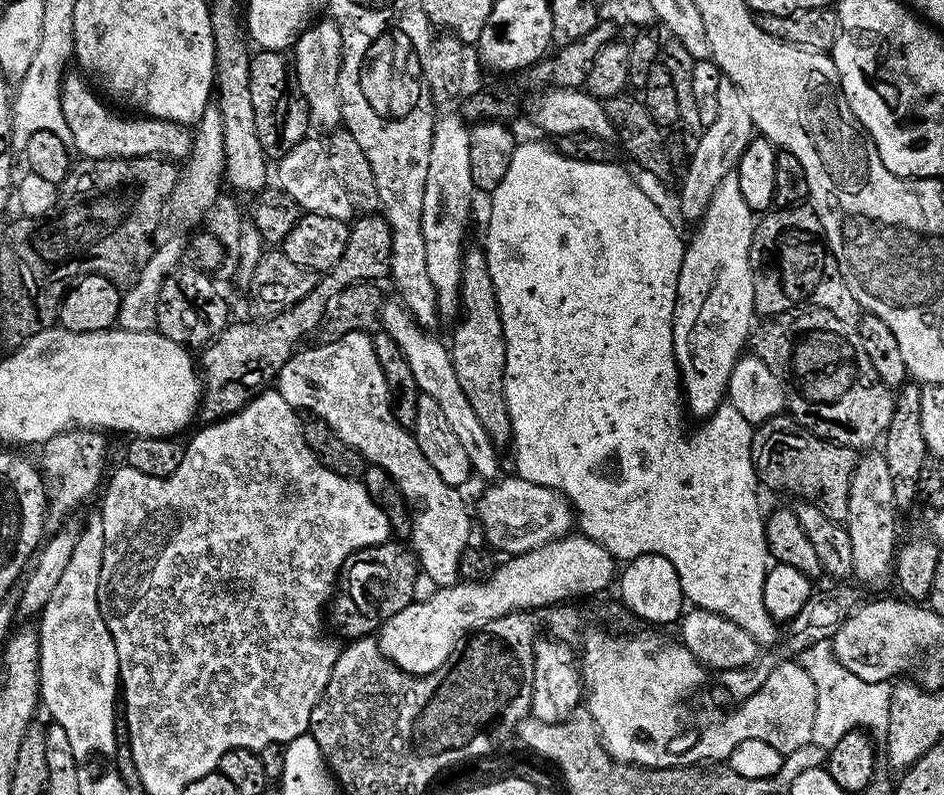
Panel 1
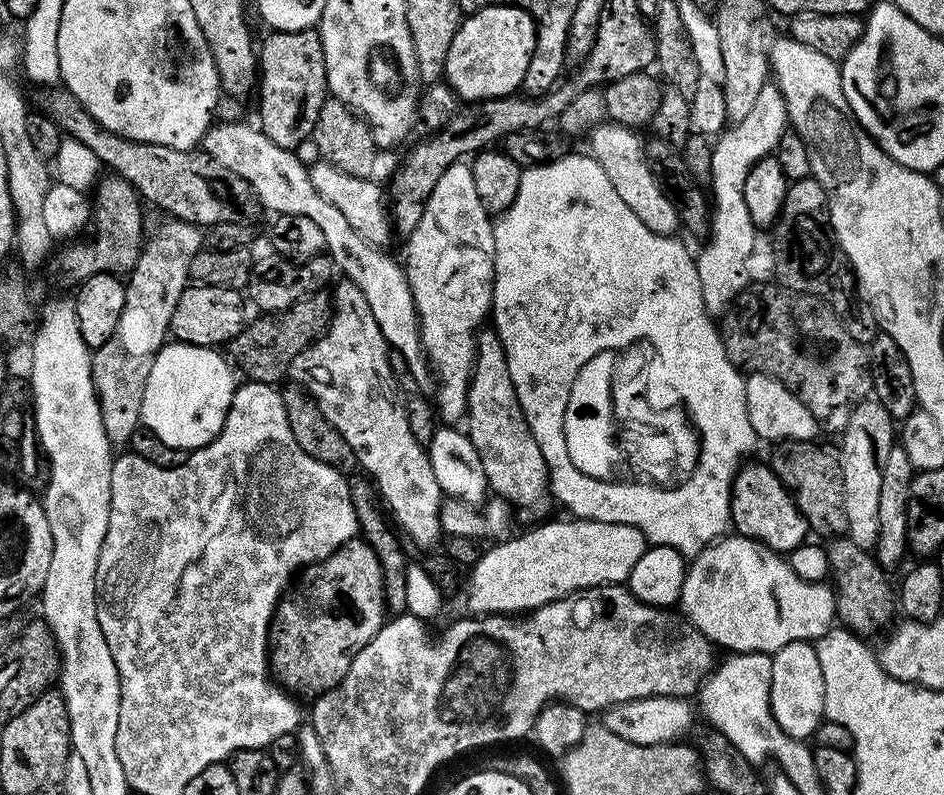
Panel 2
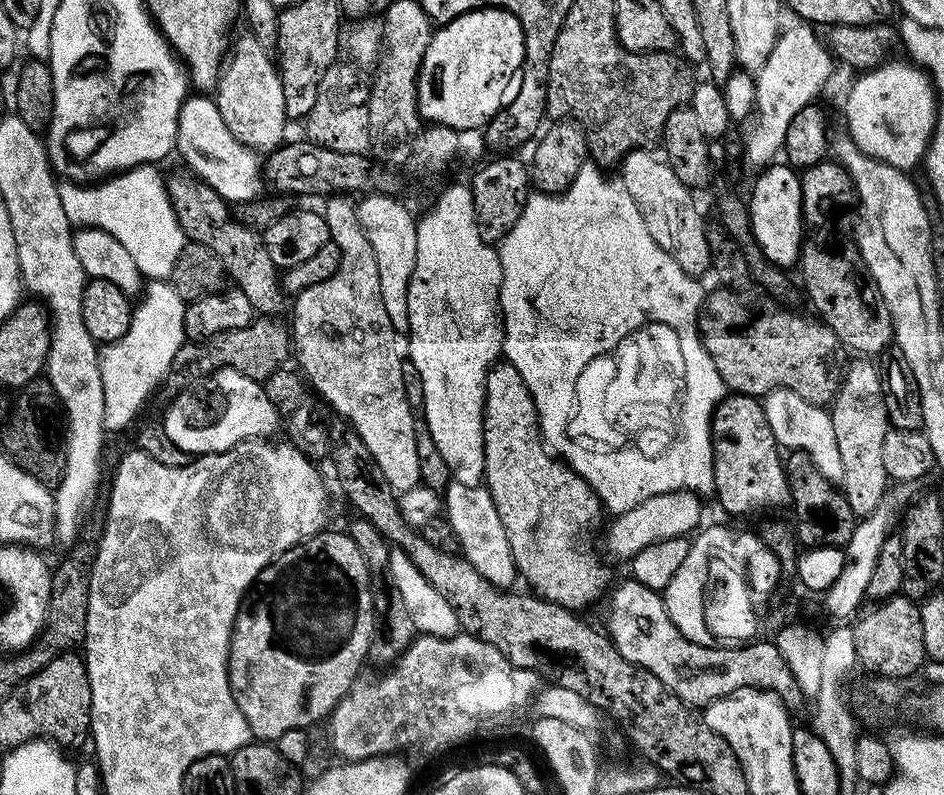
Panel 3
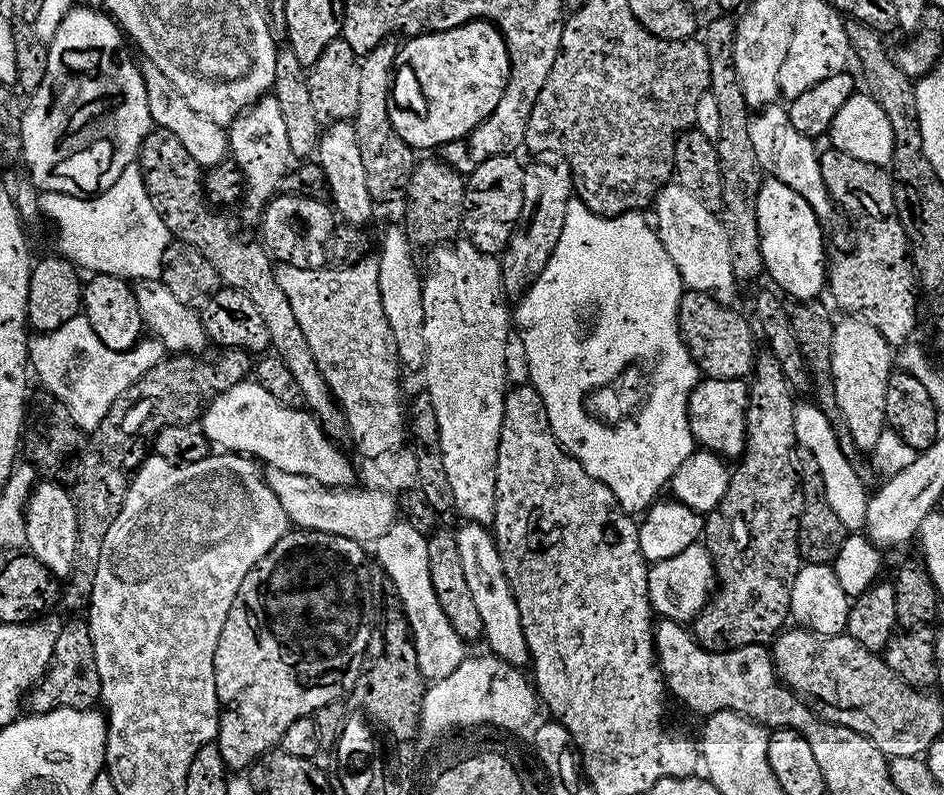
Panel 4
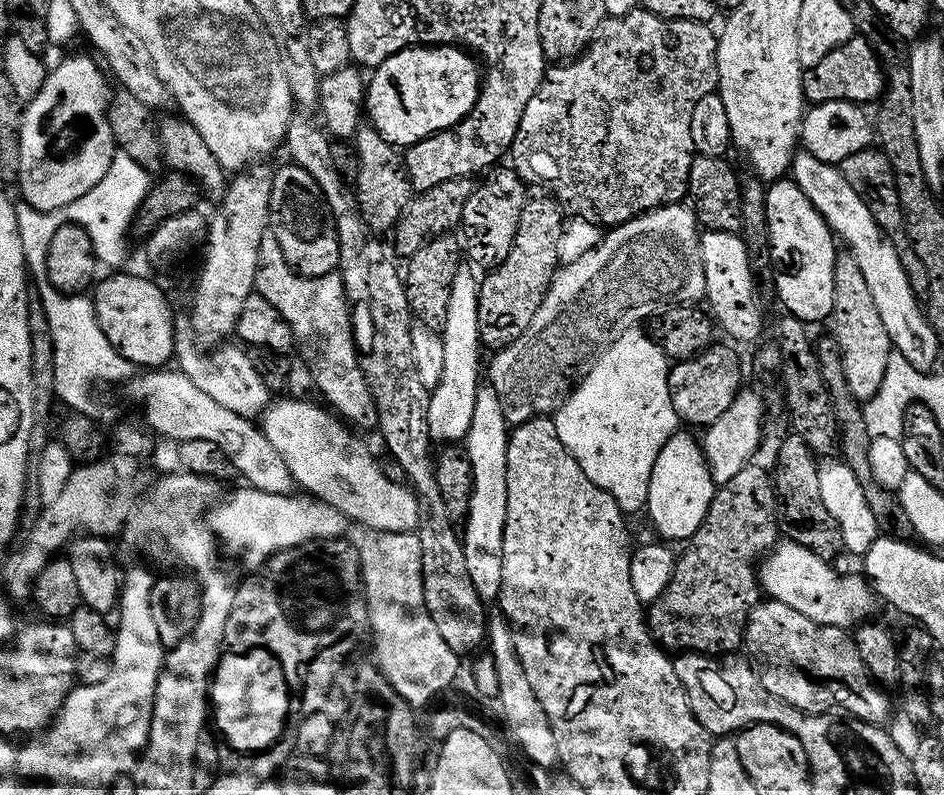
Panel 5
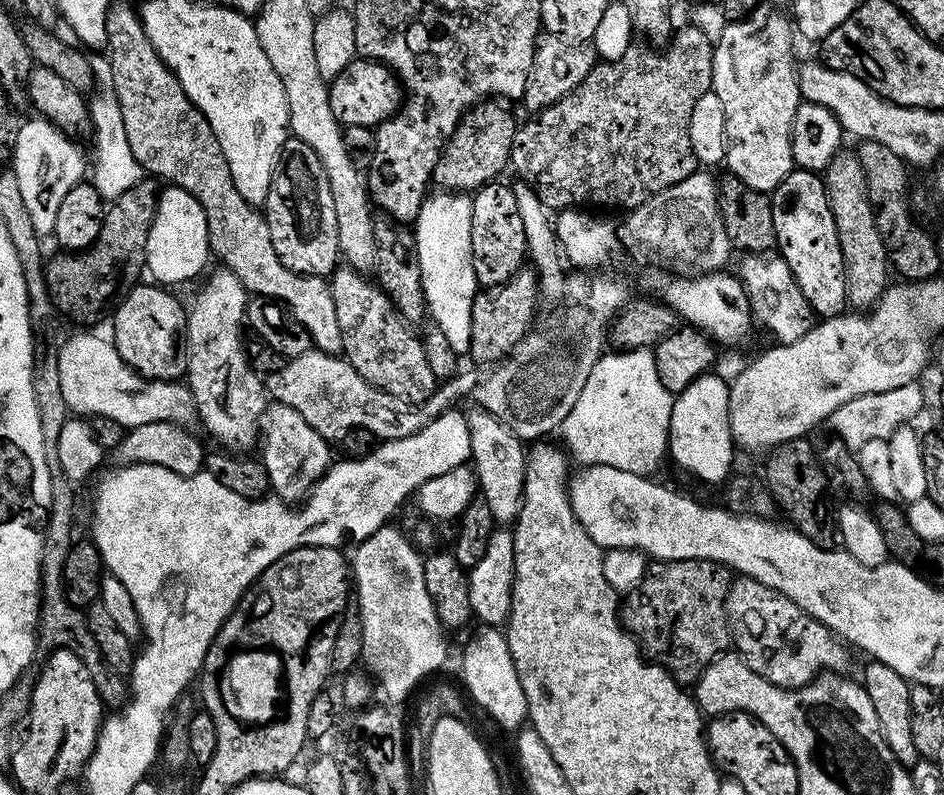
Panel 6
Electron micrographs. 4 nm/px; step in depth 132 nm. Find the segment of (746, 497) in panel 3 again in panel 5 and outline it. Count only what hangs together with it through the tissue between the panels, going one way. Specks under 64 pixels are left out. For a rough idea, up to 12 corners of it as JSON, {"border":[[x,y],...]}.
{"border":[[713,342],[668,370],[677,417],[707,426],[740,393],[740,356]]}

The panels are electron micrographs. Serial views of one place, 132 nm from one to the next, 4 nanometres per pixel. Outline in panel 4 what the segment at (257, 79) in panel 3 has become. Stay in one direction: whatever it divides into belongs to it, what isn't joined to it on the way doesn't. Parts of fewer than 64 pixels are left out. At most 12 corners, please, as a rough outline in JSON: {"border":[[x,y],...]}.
{"border":[[275,96],[226,135],[244,175],[244,216],[259,221],[294,160]]}

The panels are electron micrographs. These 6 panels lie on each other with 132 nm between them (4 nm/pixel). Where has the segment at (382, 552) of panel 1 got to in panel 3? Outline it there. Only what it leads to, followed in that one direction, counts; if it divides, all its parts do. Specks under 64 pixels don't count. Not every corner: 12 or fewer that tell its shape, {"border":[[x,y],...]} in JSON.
{"border":[[347,531],[268,563],[232,627],[253,737],[331,716],[368,660]]}

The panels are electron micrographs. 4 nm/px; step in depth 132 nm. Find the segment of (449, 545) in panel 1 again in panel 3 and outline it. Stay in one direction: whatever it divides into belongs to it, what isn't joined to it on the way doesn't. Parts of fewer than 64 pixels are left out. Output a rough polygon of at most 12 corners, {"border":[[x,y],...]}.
{"border":[[349,195],[343,250],[295,293],[290,336],[317,397],[386,482],[420,484],[417,417],[378,262]]}

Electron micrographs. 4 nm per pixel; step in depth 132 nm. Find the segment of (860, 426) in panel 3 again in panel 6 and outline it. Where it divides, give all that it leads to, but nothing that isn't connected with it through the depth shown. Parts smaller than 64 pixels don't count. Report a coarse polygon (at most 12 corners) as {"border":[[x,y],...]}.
{"border":[[841,150],[822,179],[848,304],[871,309],[890,265],[866,170]]}

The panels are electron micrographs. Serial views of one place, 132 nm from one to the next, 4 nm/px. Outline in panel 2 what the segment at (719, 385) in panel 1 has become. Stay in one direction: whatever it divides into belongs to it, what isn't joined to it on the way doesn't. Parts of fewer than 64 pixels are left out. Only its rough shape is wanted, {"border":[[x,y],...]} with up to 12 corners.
{"border":[[764,85],[712,144],[712,226],[695,253],[716,318],[749,287],[758,226],[746,174],[789,127]]}

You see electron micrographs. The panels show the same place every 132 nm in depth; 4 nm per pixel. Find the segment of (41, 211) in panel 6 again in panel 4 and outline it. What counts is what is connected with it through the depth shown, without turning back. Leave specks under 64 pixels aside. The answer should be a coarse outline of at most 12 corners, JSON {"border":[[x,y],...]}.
{"border":[[73,6],[20,117],[41,193],[91,198],[154,123],[120,25]]}

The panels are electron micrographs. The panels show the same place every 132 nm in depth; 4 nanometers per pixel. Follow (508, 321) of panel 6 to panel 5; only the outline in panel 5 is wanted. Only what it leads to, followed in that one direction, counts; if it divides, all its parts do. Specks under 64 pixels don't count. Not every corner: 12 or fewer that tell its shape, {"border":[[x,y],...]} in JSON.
{"border":[[525,199],[478,284],[481,345],[526,330],[561,263],[565,213]]}

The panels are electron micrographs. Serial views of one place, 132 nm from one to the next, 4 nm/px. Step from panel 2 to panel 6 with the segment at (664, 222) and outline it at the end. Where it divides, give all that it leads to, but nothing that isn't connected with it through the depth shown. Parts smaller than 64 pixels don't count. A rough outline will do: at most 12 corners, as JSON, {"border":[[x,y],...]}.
{"border":[[748,254],[738,275],[781,344],[814,323],[779,254]]}

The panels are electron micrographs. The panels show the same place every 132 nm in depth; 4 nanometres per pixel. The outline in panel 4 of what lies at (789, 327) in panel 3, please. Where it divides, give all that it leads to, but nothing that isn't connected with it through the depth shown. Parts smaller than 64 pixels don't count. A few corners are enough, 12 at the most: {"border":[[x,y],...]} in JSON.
{"border":[[707,292],[680,299],[680,337],[705,377],[744,380],[754,328]]}

